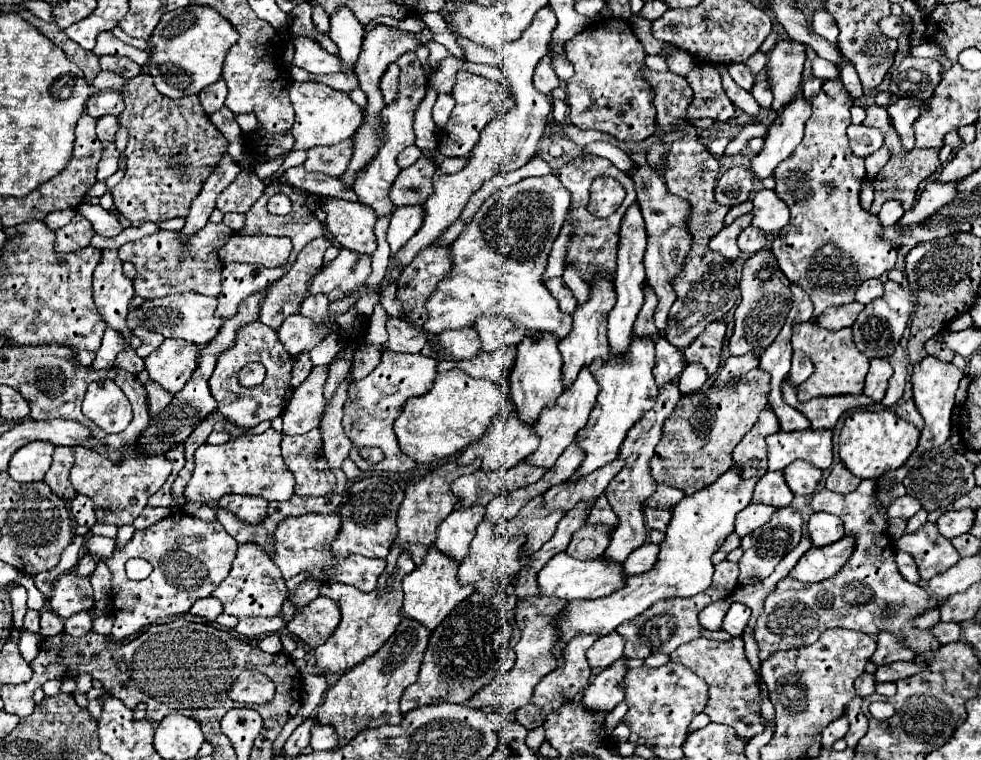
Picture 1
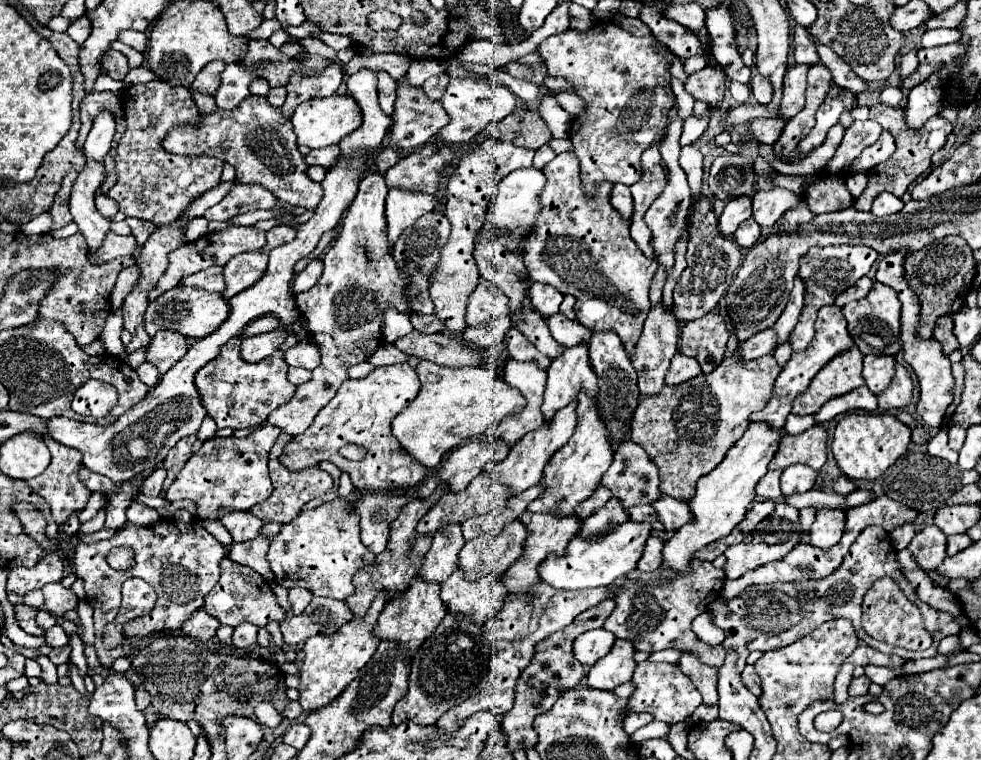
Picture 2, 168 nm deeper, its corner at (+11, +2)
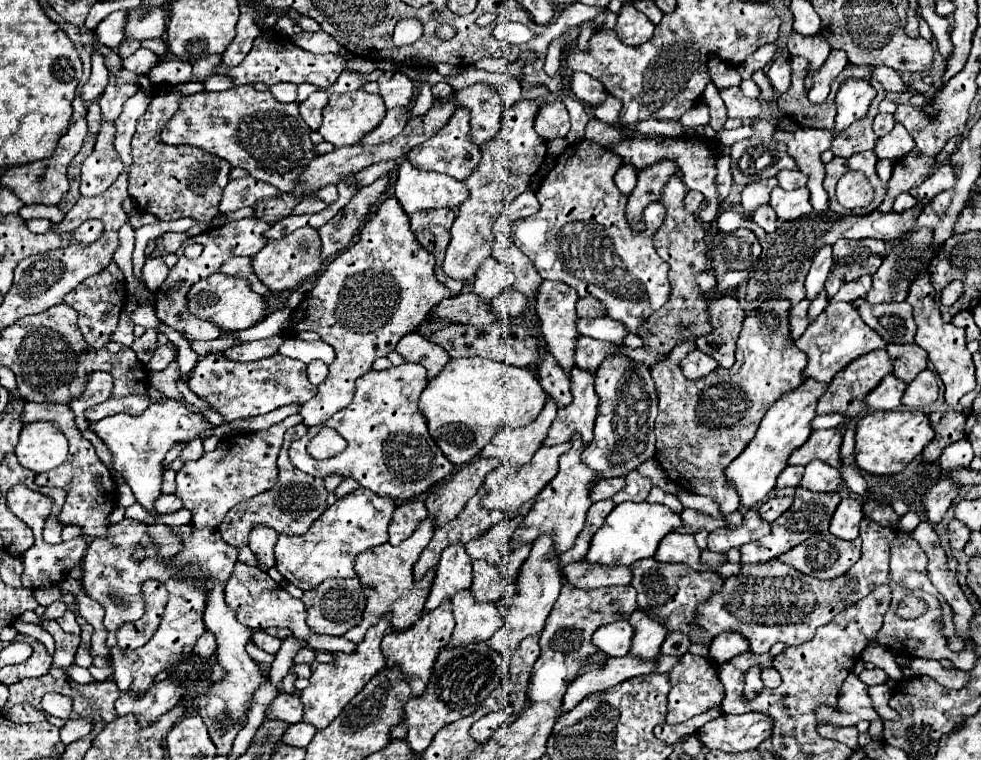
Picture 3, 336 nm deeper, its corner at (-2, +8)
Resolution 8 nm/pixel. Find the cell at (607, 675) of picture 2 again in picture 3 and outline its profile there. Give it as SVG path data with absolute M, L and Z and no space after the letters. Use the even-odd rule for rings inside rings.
M633 612L629 622L635 630L633 640L631 640L629 656L641 658L643 662L655 660L663 640L667 638L667 628L663 628L663 624L659 624L657 620L651 620L651 618L643 616L643 612Z

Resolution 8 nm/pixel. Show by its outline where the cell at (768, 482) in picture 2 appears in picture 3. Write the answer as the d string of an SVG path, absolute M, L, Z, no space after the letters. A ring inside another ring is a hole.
M787 466L779 478L777 478L777 488L787 488L787 486L799 486L799 480L803 476L803 468L801 466Z

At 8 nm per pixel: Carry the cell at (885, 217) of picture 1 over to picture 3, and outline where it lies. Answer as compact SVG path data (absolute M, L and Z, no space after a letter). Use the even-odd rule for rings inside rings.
M903 192L903 194L899 194L899 196L895 198L893 210L895 210L895 212L903 212L903 210L907 210L907 208L913 208L915 204L917 204L917 200L915 200L911 194Z

